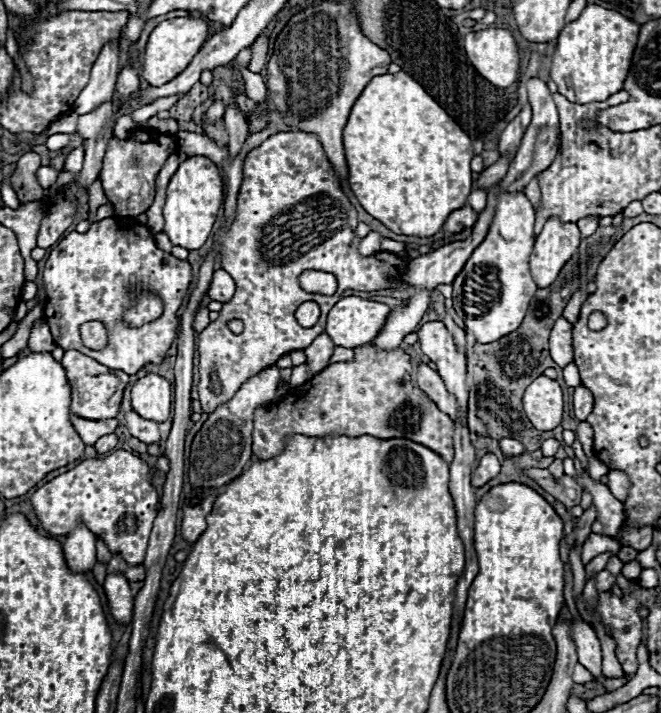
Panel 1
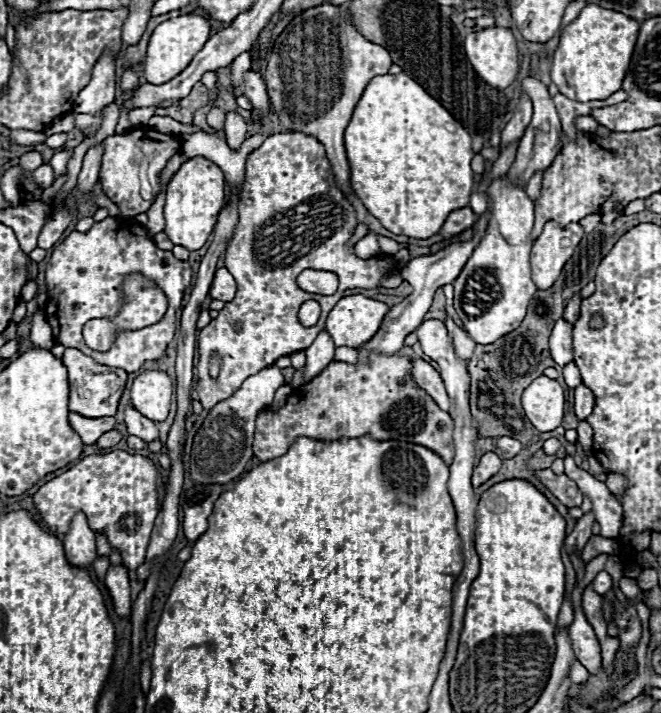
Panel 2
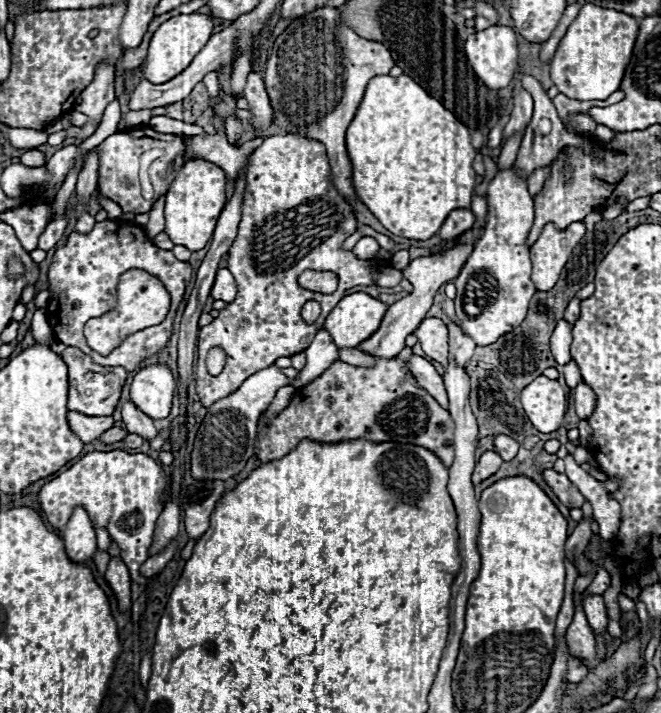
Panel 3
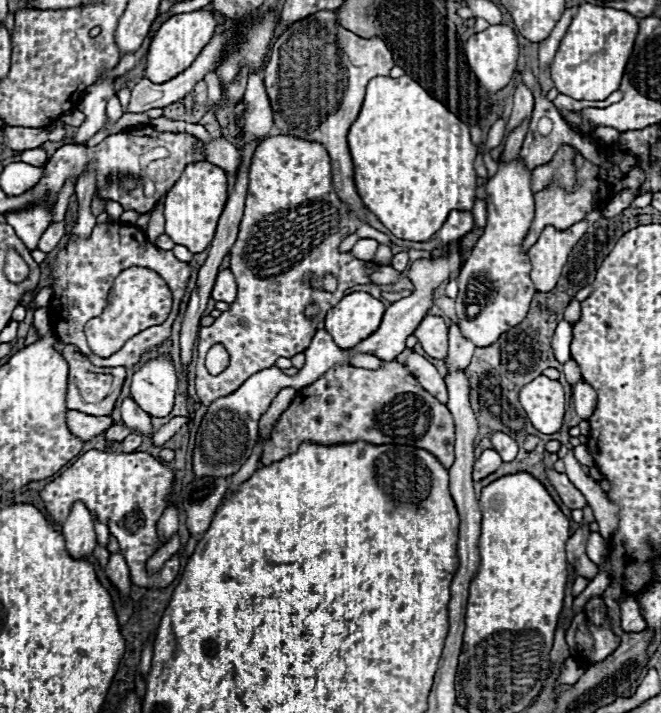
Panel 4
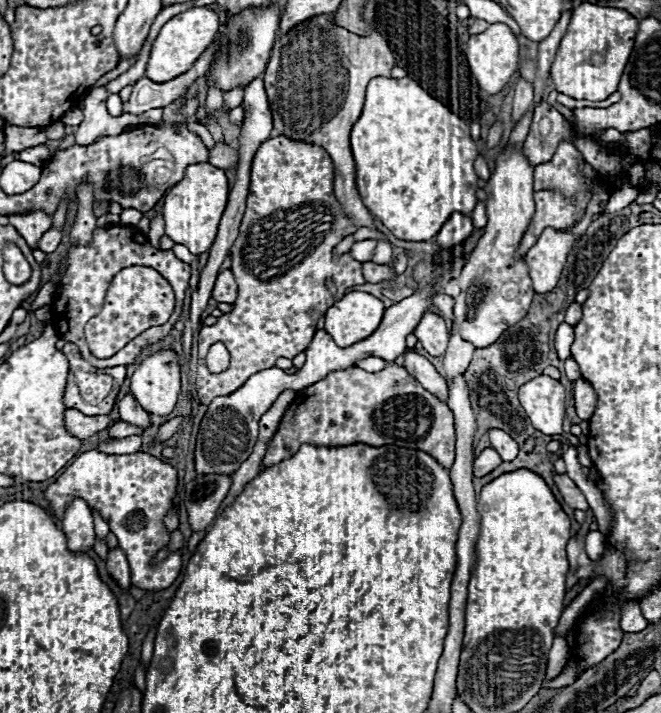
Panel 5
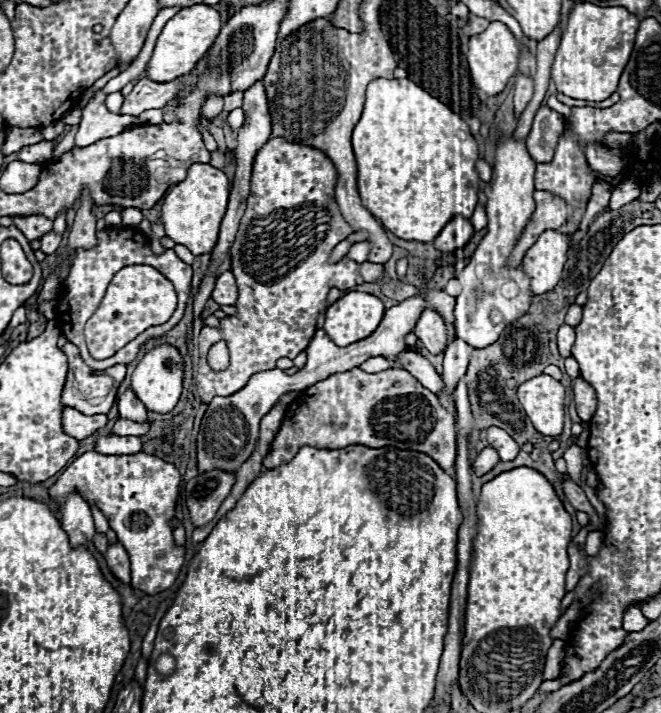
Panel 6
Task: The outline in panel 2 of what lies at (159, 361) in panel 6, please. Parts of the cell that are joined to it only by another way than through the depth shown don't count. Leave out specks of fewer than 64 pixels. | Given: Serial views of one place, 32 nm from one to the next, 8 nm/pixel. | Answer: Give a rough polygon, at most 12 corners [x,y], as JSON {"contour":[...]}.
{"contour":[[146,370],[132,384],[132,406],[146,418],[168,418],[174,384]]}

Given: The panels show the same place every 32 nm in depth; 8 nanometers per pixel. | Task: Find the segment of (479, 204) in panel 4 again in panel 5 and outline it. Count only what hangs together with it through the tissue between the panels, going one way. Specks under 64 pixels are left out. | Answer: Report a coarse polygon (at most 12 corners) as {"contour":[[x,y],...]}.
{"contour":[[476,202],[472,220],[476,228],[486,226],[484,202]]}

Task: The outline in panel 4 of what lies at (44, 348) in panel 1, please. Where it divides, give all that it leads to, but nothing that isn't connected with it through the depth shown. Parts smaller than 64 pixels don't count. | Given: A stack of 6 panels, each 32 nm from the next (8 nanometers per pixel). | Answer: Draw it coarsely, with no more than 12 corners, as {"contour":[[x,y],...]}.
{"contour":[[48,310],[34,312],[34,328],[38,338],[50,332]]}

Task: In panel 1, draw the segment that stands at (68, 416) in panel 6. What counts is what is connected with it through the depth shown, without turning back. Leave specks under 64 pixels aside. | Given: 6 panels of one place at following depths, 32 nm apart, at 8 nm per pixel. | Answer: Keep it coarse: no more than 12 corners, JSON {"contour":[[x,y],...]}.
{"contour":[[80,420],[72,424],[88,446],[116,432],[118,420]]}

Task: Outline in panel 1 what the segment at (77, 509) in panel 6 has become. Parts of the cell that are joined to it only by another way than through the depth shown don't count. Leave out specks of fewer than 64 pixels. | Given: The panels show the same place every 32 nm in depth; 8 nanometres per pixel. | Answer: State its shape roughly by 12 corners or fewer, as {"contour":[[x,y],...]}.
{"contour":[[82,524],[64,538],[70,572],[92,572],[96,536]]}

